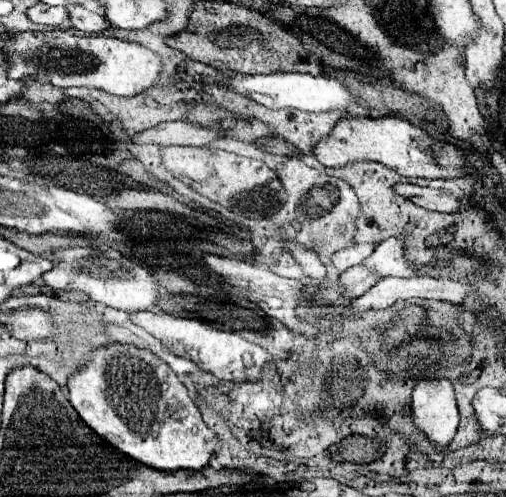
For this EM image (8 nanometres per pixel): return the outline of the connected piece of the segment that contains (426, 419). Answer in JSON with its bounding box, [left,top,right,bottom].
[413,379,459,451]

